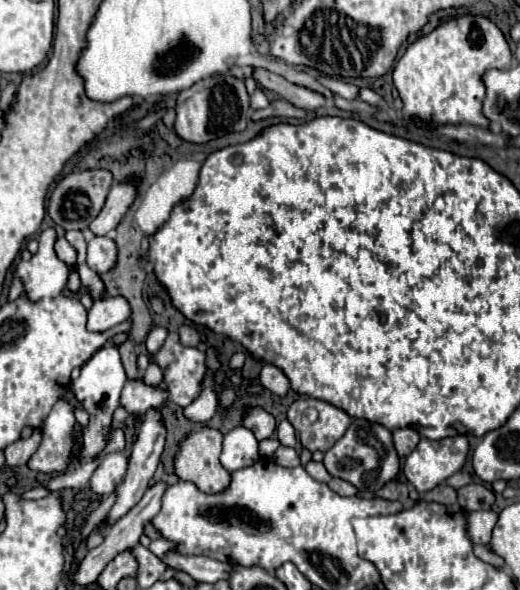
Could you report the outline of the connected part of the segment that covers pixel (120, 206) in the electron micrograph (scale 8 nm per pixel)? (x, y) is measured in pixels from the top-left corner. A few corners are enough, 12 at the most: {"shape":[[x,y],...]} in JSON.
{"shape":[[113,183],[107,203],[89,225],[95,237],[109,235],[127,213],[135,187]]}

